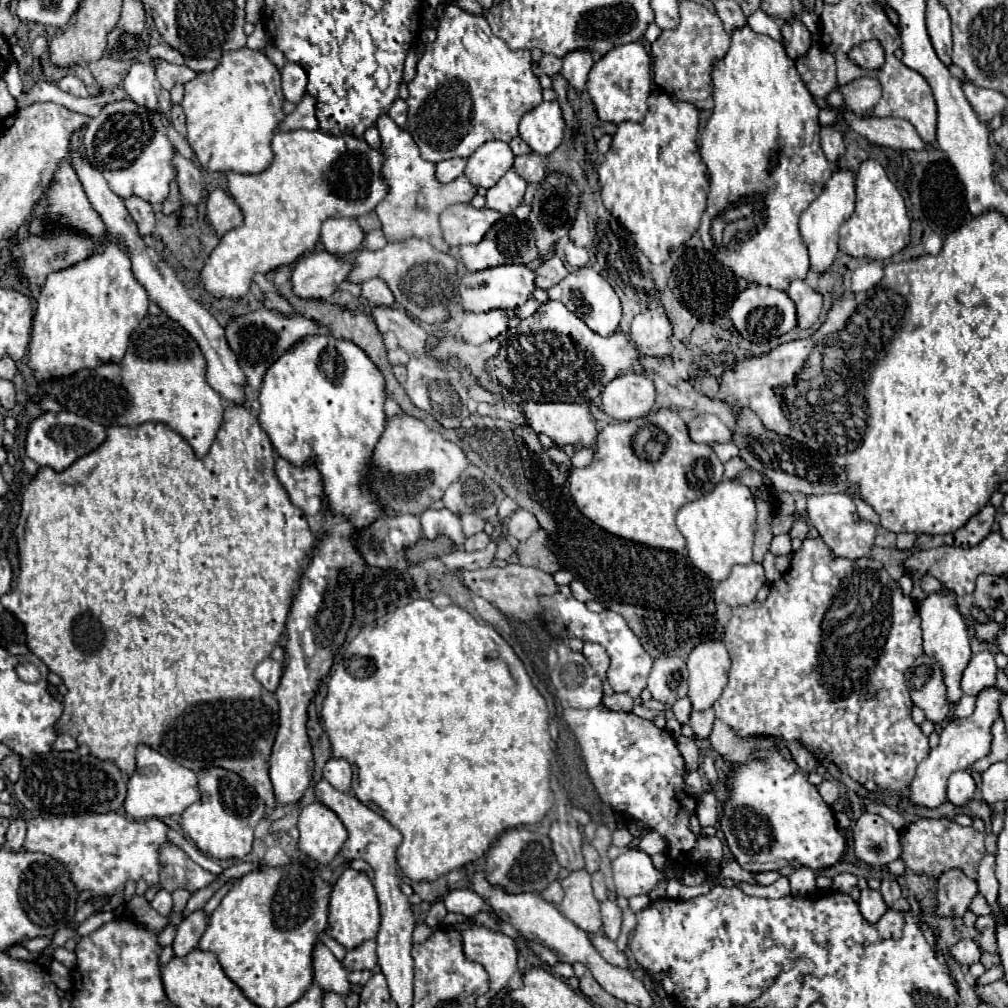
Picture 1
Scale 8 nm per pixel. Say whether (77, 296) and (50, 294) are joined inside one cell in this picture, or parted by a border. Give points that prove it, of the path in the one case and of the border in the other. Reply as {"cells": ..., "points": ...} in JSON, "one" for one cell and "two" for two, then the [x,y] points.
{"cells":"one","points":[[57,287]]}

